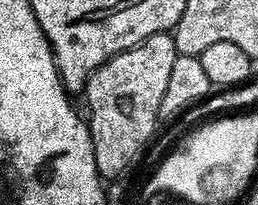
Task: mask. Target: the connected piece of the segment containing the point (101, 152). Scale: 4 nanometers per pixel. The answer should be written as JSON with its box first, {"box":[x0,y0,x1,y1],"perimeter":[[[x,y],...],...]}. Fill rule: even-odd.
{"box":[86,34,176,180],"perimeter":[[[171,34],[146,37],[138,45],[118,53],[88,78],[86,122],[92,132],[94,161],[105,180],[123,176],[123,171],[139,157],[160,123],[158,105],[166,93],[166,84],[176,60]]]}

